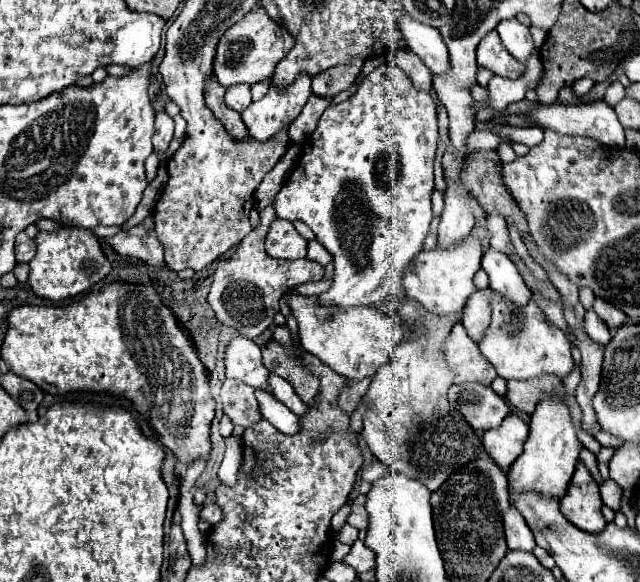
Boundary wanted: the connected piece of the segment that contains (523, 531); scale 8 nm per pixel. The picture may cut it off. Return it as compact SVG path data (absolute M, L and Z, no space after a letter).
M512 506L504 514L504 534L506 534L506 542L508 542L508 548L510 550L526 550L526 552L532 552L536 548L534 536L530 532L526 520Z

